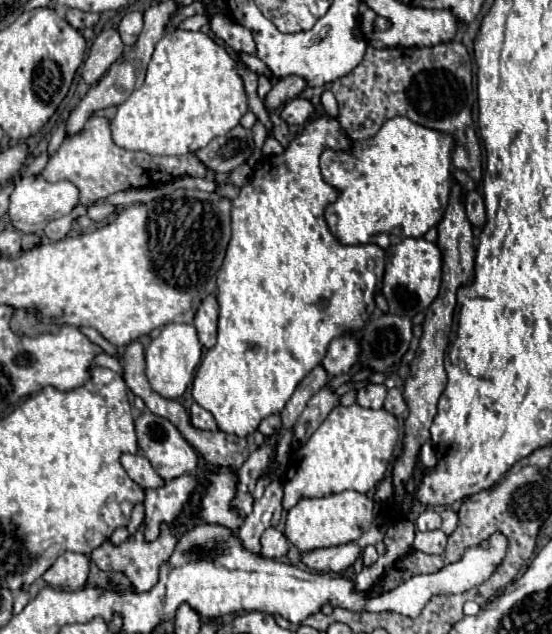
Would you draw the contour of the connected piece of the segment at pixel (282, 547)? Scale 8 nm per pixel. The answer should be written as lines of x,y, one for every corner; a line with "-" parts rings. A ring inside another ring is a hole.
270,527
262,535
262,555
268,559
280,559
288,553
288,539
278,529

